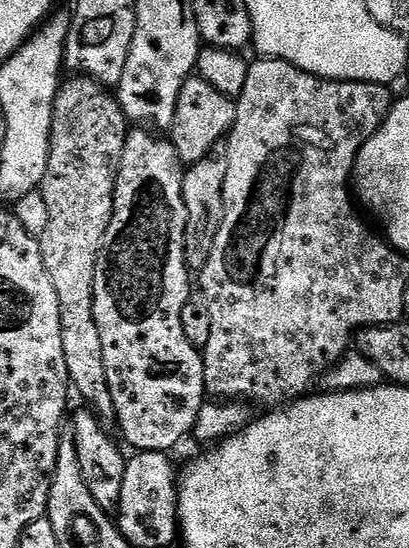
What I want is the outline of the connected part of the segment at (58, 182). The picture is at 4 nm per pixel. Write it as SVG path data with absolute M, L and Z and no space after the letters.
M73 75L68 79L62 80L61 88L57 90L57 98L53 104L53 126L51 127L51 139L49 140L49 158L47 159L47 175L41 184L40 193L47 203L47 231L43 231L40 237L41 254L43 255L43 267L47 275L51 275L51 284L55 287L55 296L59 299L59 323L61 324L61 334L63 335L63 360L67 362L67 375L69 384L86 401L88 412L97 416L98 421L105 427L113 427L113 424L119 421L115 411L115 399L111 399L111 391L107 383L107 367L103 363L103 343L99 340L99 327L95 323L95 263L97 262L97 253L101 250L103 235L111 223L113 214L113 192L117 182L117 168L123 155L125 138L127 136L127 118L121 105L117 102L116 96L106 86L100 85L98 81L84 75Z

